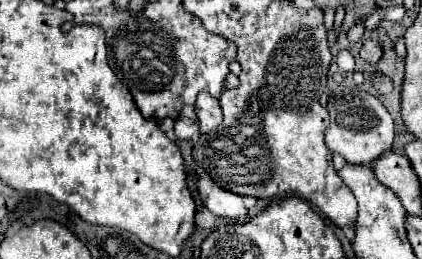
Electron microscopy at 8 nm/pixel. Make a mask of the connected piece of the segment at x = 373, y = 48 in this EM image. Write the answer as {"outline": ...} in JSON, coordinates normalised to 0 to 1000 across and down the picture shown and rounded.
{"outline":[[[865,154],[865,170],[860,170],[860,185],[855,185],[855,224],[865,232],[865,239],[893,239],[898,224],[903,224],[903,185],[898,185],[898,170],[893,162],[884,162],[884,154]]]}

